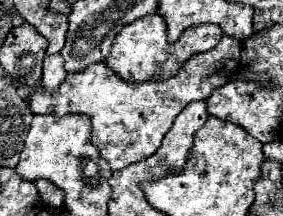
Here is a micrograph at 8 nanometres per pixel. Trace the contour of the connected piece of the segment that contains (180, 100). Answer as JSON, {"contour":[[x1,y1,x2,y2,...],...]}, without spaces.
{"contour":[[223,36,221,42,205,52,195,54,183,64,179,74,169,80,151,80,141,84,127,84,117,74,113,74,105,64,89,64,77,74,67,74,65,82,57,92,37,90,29,96,29,106,33,114,85,114,91,118,91,142,99,148,101,158,105,158,111,170,123,170,133,162,141,162,151,156,171,128,179,112,193,100,205,100,213,90,227,82,227,76,237,68,241,56,241,44,235,38]]}

